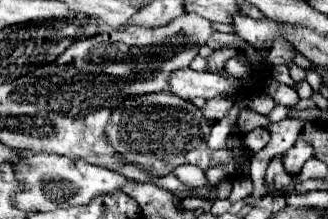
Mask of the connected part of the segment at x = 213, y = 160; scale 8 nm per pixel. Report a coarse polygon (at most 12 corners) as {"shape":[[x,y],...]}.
{"shape":[[173,95],[123,101],[109,143],[157,177],[203,171],[253,153],[239,137],[205,145],[211,125]]}

